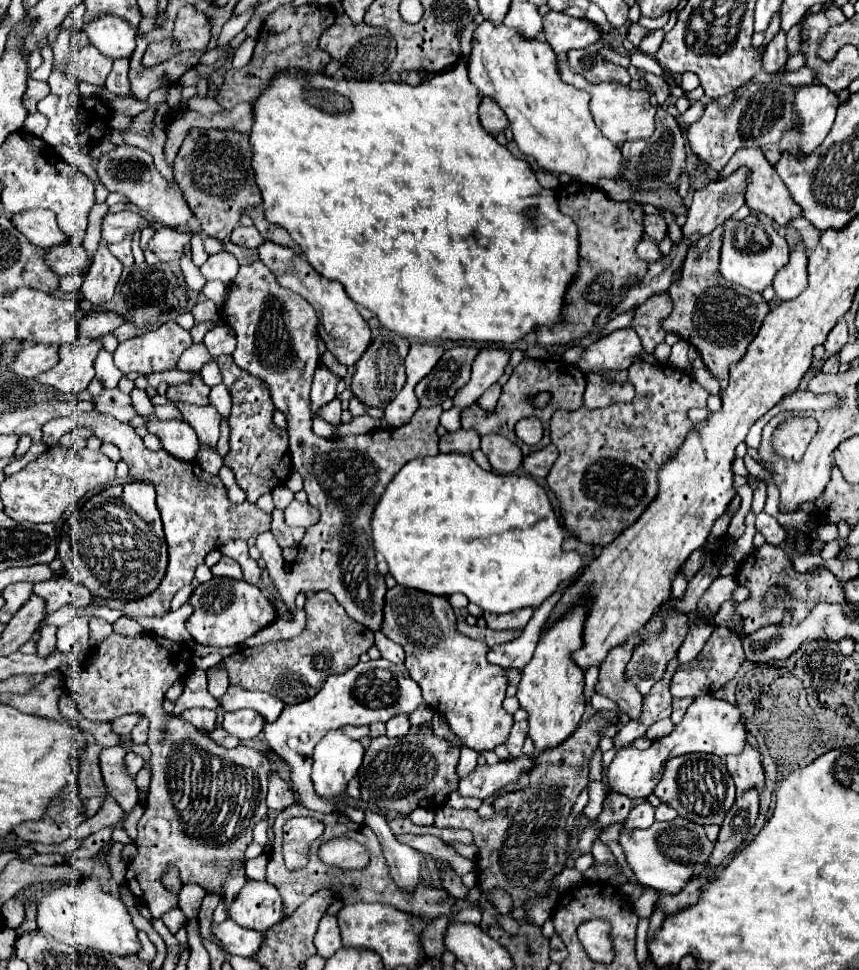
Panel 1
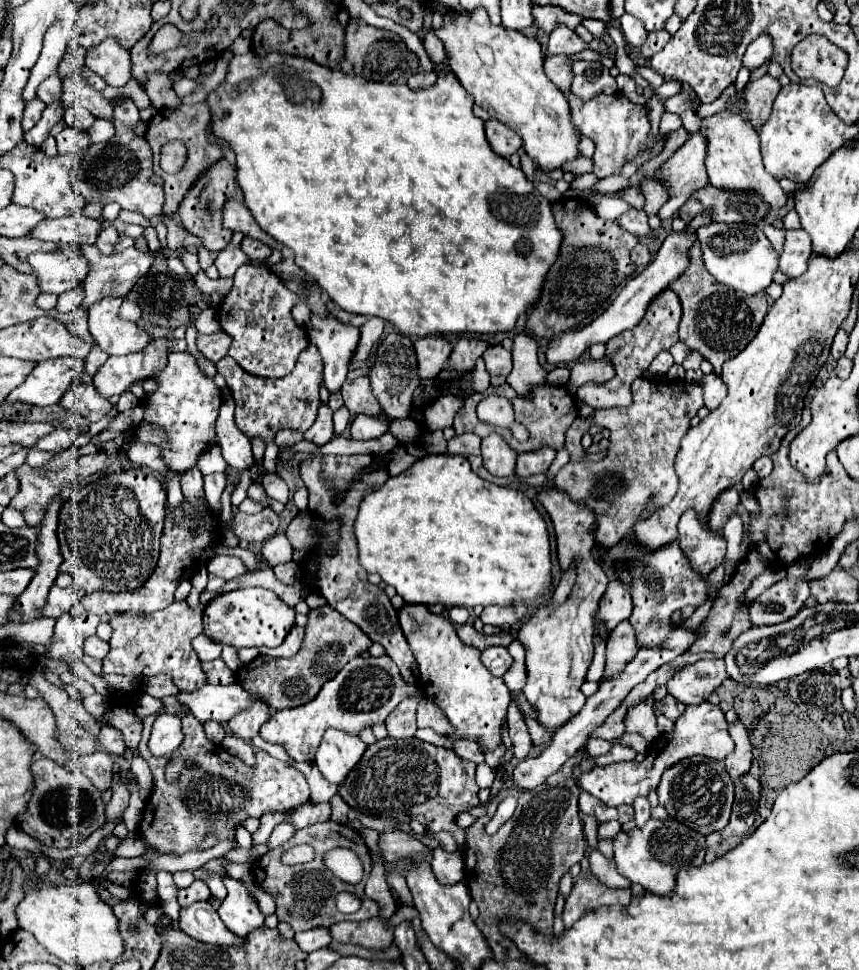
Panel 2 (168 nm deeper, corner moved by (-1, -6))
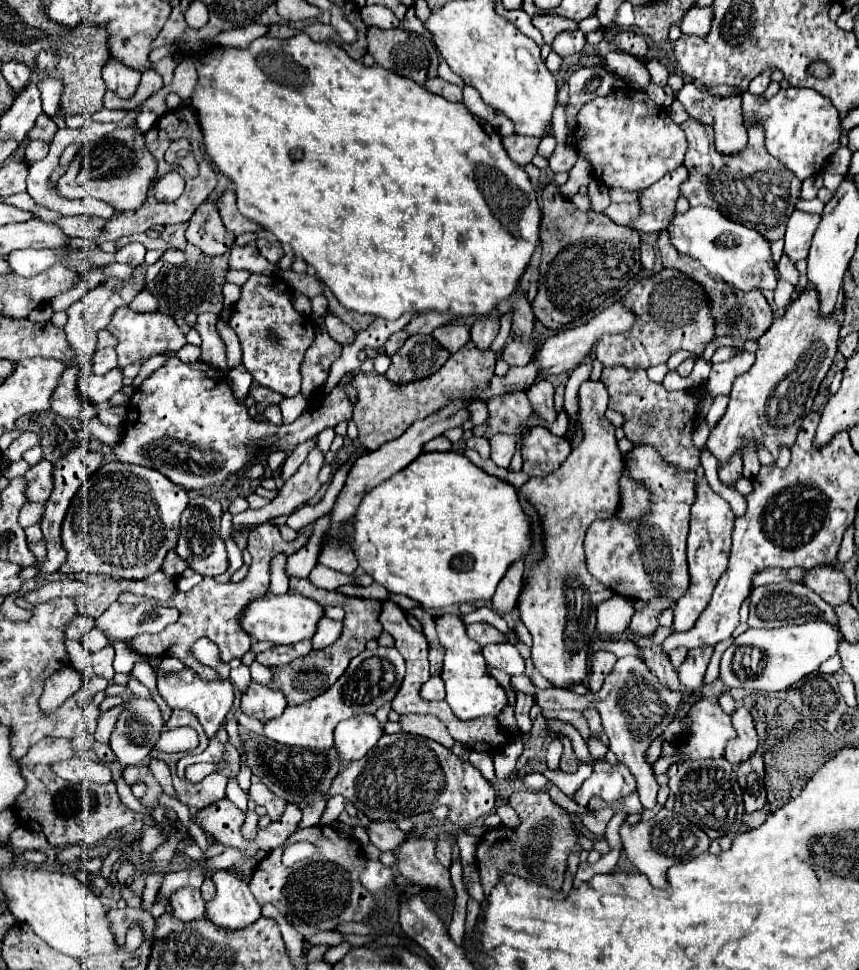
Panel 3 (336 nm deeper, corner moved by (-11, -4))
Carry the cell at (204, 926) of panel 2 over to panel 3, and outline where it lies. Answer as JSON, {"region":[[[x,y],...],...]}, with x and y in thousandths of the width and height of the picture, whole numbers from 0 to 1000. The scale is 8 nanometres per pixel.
{"region":[[[211,914],[197,923],[194,931],[201,937],[201,945],[211,949],[225,949],[239,945],[239,929],[234,927],[232,916],[227,914]]]}

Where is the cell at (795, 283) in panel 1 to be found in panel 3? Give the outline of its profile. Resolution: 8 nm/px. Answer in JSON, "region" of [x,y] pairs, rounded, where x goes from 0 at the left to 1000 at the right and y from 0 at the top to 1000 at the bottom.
{"region":[[[925,218],[919,228],[916,228],[916,238],[914,238],[914,263],[928,271],[932,267],[939,267],[939,255],[944,255],[944,242],[949,240],[949,234],[953,232],[953,222],[951,220],[935,220]]]}

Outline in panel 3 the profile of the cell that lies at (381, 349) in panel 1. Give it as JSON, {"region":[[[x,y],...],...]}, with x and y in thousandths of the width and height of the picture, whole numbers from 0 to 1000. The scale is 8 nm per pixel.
{"region":[[[478,345],[471,356],[455,368],[451,391],[458,395],[478,395],[504,387],[520,370],[523,362],[516,360],[504,345]]]}

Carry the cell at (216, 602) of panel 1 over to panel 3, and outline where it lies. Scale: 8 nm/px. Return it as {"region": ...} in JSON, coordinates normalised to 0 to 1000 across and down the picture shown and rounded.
{"region":[[[336,609],[332,613],[315,613],[315,615],[304,615],[295,620],[285,628],[281,644],[297,661],[315,661],[320,665],[341,665],[341,663],[362,659],[369,651],[369,642],[374,640],[374,636],[376,636],[376,626],[371,622]]]}

